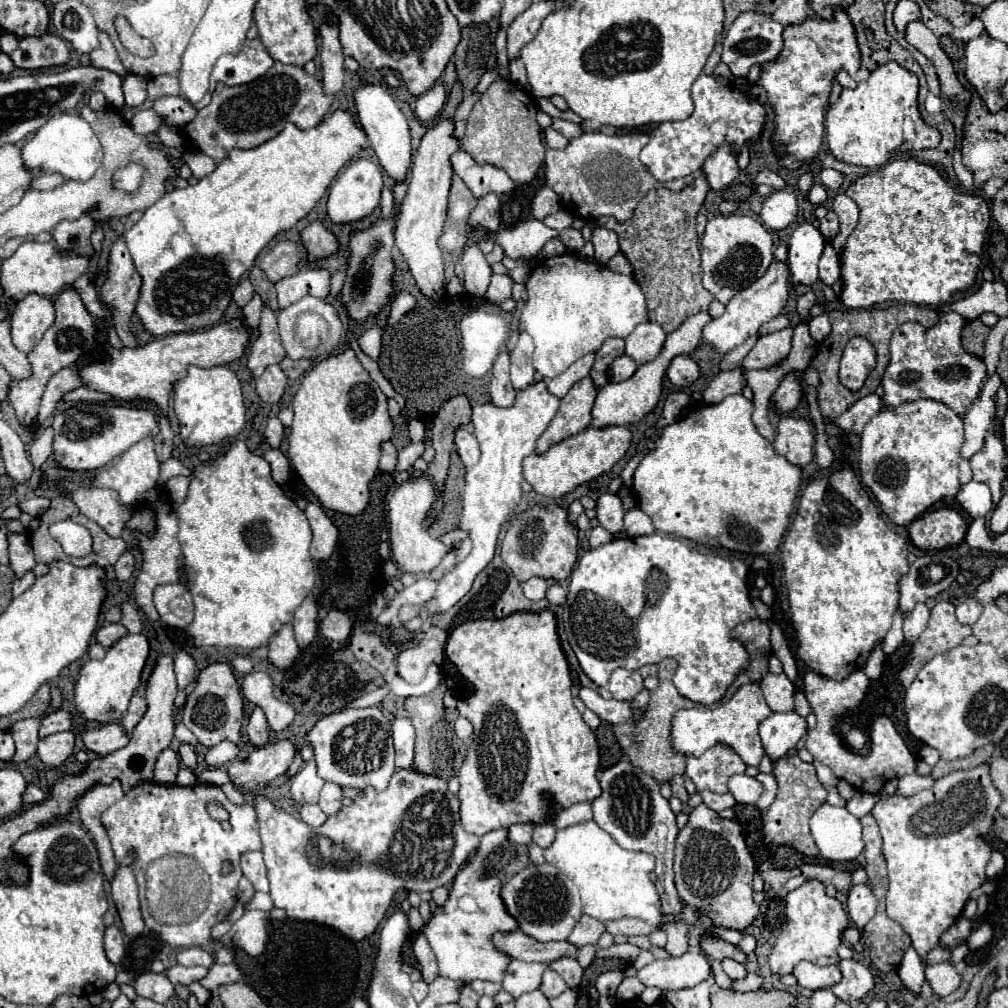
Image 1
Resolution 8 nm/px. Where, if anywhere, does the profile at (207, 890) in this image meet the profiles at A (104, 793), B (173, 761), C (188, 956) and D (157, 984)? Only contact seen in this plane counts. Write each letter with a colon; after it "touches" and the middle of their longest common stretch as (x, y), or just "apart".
A: touches (107, 831)
B: touches (162, 783)
C: touches (194, 946)
D: apart

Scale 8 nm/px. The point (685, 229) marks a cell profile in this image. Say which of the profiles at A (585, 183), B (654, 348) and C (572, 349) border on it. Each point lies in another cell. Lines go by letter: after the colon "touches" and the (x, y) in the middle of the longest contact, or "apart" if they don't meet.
A: touches (642, 198)
B: touches (659, 325)
C: touches (643, 294)

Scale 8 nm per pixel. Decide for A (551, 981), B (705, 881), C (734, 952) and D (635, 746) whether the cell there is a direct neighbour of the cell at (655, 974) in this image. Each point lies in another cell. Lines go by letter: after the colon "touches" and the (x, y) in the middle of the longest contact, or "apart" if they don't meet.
A: apart
B: apart
C: touches (704, 954)
D: apart

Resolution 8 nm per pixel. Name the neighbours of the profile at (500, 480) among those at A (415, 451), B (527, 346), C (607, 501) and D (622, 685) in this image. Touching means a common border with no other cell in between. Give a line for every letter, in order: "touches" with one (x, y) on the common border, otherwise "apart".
A: apart
B: touches (525, 386)
C: apart
D: apart

